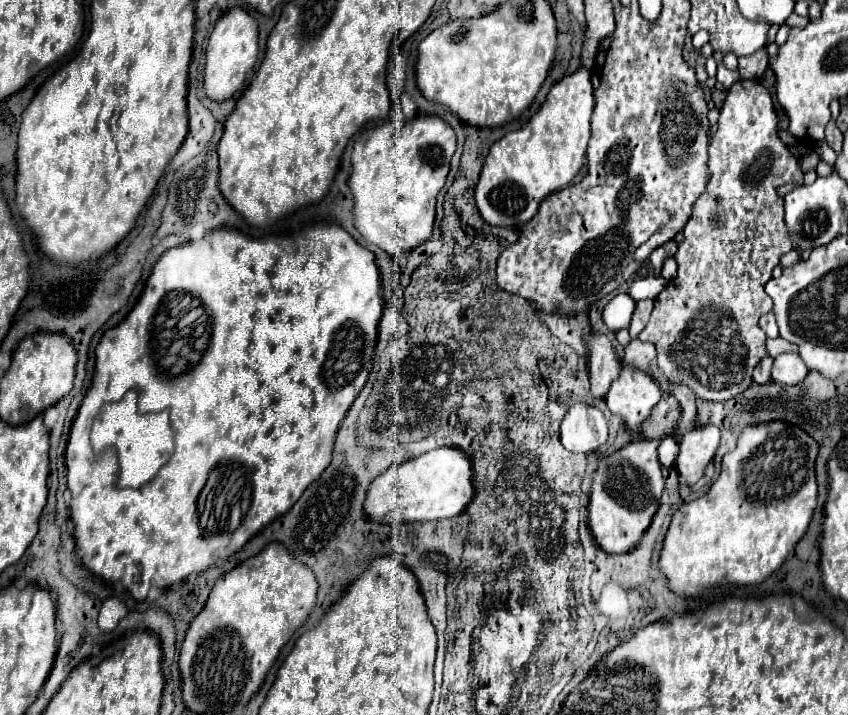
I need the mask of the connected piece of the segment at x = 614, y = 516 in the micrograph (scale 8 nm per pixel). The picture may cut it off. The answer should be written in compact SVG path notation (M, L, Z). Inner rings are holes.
M635 440L601 460L593 474L589 494L589 528L607 554L631 552L649 528L663 494L661 464L657 460L659 440Z

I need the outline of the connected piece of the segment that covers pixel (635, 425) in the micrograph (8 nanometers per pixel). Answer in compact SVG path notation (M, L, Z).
M625 366L621 376L611 384L605 400L611 414L621 416L631 434L641 438L641 424L659 404L661 390L649 374Z

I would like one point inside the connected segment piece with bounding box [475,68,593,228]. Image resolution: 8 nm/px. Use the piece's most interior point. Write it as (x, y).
(523, 167)

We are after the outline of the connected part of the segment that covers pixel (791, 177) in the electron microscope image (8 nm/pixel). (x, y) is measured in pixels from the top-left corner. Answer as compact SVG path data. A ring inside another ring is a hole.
M739 80L729 92L727 92L727 98L725 98L725 104L721 108L721 116L719 116L719 126L717 126L717 132L709 144L709 188L705 192L705 196L701 196L701 200L697 200L697 206L693 206L693 216L689 220L689 224L685 226L683 234L685 234L685 242L679 244L679 250L675 254L675 260L677 260L677 266L679 266L679 274L677 274L677 280L669 282L663 292L655 298L655 308L653 308L653 314L651 314L651 320L647 322L647 326L643 328L643 332L639 334L639 340L641 342L651 342L655 344L657 348L657 366L659 370L675 384L683 384L687 388L691 388L697 398L701 400L711 400L711 402L723 402L723 400L731 400L739 394L743 394L749 386L751 386L751 372L753 368L767 356L767 348L765 348L765 334L763 330L759 328L759 318L767 312L771 312L771 306L773 302L769 300L769 296L765 294L765 284L769 282L771 278L771 272L773 268L779 264L781 256L791 252L793 248L797 248L793 242L791 242L791 234L789 234L789 228L785 224L785 218L783 218L783 198L777 194L777 190L785 184L793 184L793 186L801 186L803 184L803 172L801 172L801 164L799 164L799 158L779 140L777 136L777 114L775 114L775 106L773 106L773 100L771 100L771 94L769 90L755 82L755 80Z

